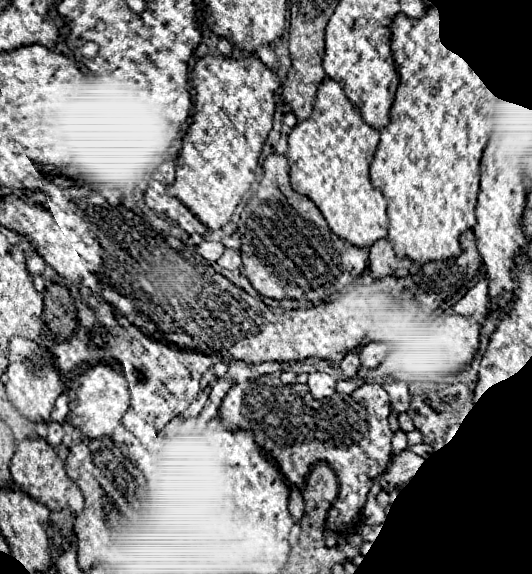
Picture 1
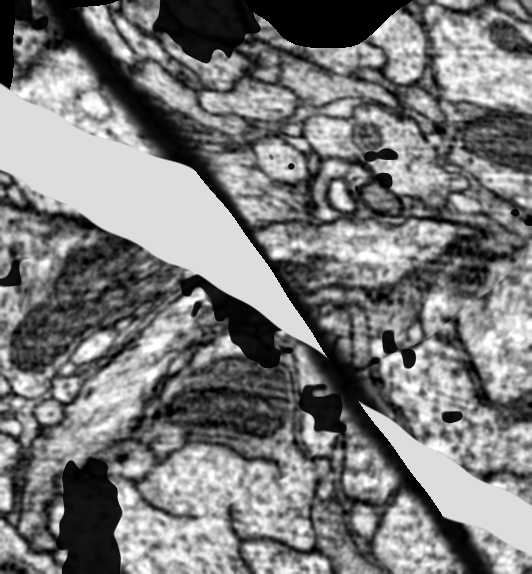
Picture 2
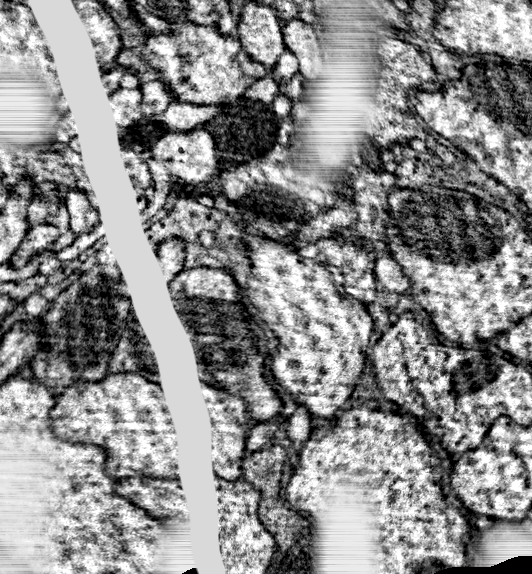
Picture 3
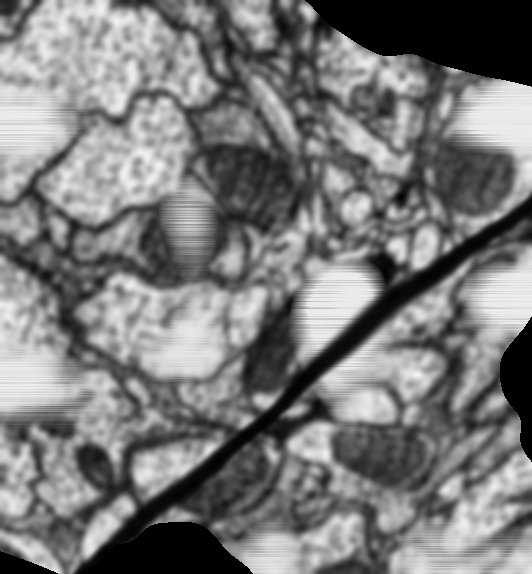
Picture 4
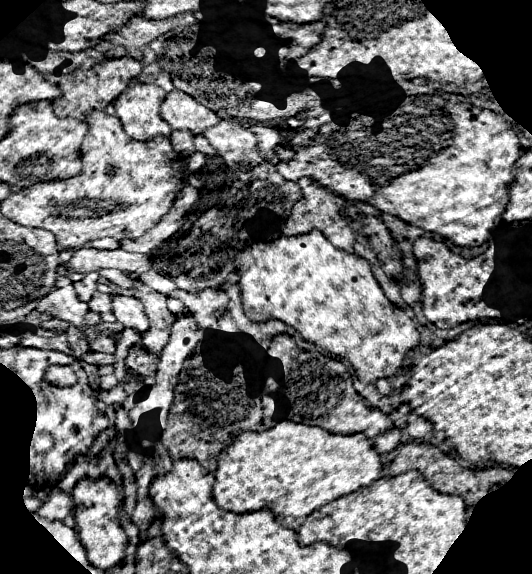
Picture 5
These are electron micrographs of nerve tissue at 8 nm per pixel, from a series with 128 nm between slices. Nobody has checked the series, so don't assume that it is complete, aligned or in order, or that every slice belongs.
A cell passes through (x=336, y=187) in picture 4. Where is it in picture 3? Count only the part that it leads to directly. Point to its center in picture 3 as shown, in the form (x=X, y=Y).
(x=38, y=238)

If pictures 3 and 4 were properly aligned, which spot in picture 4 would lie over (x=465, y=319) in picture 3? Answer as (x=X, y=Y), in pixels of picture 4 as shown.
(x=151, y=477)

